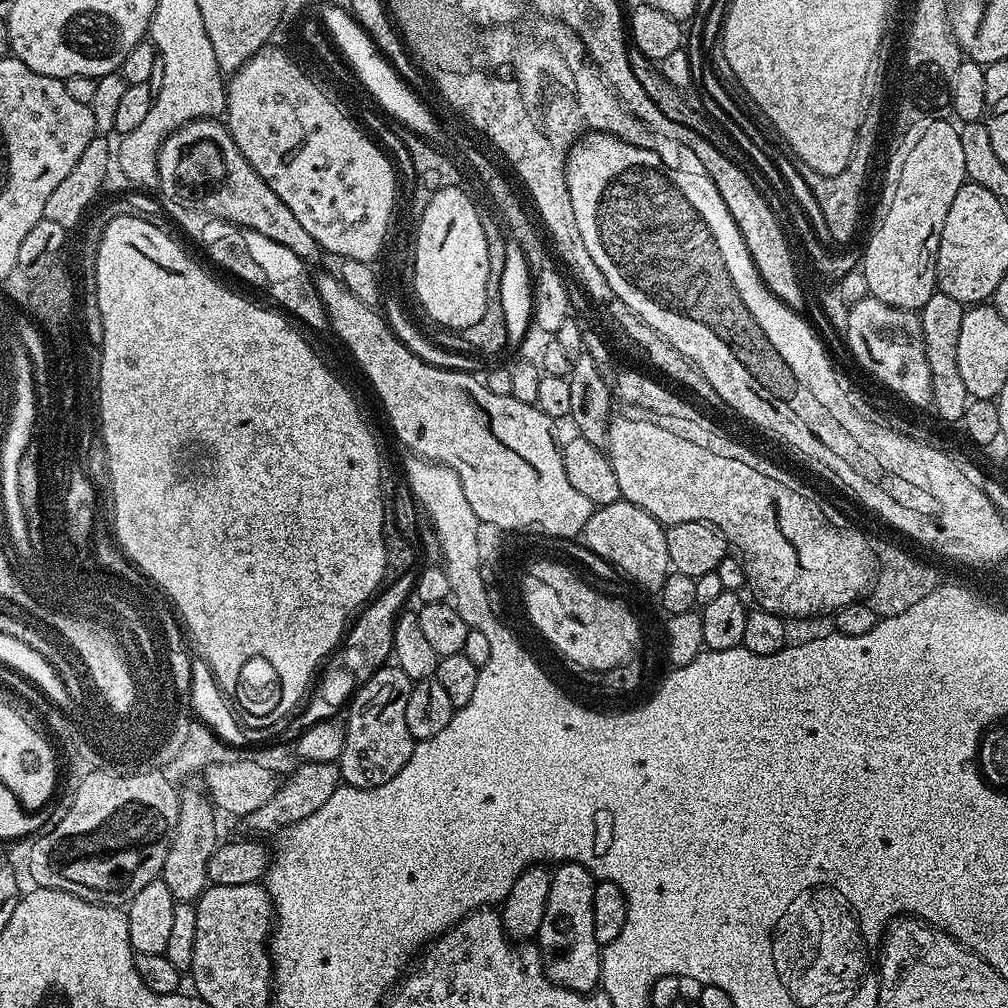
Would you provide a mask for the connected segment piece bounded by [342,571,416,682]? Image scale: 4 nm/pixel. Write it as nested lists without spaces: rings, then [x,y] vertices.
[[[410,571],[396,579],[392,584],[383,587],[364,606],[349,627],[342,644],[342,652],[344,648],[344,655],[342,656],[345,665],[352,670],[358,682],[368,680],[377,669],[387,663],[386,658],[391,657],[394,626],[398,616],[407,605],[405,604],[406,600],[408,598],[410,600],[415,591],[415,583],[416,572]]]

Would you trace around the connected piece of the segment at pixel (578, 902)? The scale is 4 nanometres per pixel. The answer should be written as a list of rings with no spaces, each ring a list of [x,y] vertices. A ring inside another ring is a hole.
[[[581,864],[559,865],[552,872],[550,898],[546,898],[546,914],[538,937],[538,947],[549,980],[562,988],[591,993],[600,984],[600,953],[602,945],[594,938],[595,876]]]

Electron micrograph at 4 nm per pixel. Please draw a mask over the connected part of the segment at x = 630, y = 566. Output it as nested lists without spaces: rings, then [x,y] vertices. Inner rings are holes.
[[[621,498],[610,506],[596,508],[590,514],[582,533],[582,541],[596,556],[625,572],[636,584],[658,590],[666,582],[670,571],[666,554],[666,528],[646,510]]]

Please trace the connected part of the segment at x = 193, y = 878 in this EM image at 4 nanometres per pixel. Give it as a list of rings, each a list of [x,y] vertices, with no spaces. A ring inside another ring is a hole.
[[[186,791],[181,795],[176,831],[172,843],[168,845],[162,873],[166,887],[178,902],[195,902],[204,893],[204,889],[209,887],[208,863],[218,843],[216,816],[217,809],[207,795]]]

